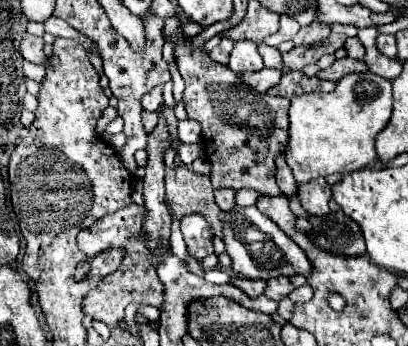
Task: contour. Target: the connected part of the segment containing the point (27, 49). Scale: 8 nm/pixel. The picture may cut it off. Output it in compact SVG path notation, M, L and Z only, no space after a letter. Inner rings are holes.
M28 32L22 34L22 44L20 44L20 52L26 60L34 62L34 64L46 64L46 54L42 52L42 46L44 46L44 40L38 38L38 36L32 36Z

